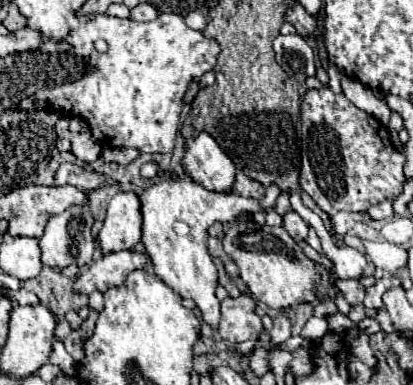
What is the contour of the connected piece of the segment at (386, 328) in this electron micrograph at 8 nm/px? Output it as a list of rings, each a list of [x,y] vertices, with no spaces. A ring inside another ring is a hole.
[[[381,308],[378,310],[376,320],[379,322],[382,331],[384,331],[385,333],[392,333],[396,331],[385,308]]]

